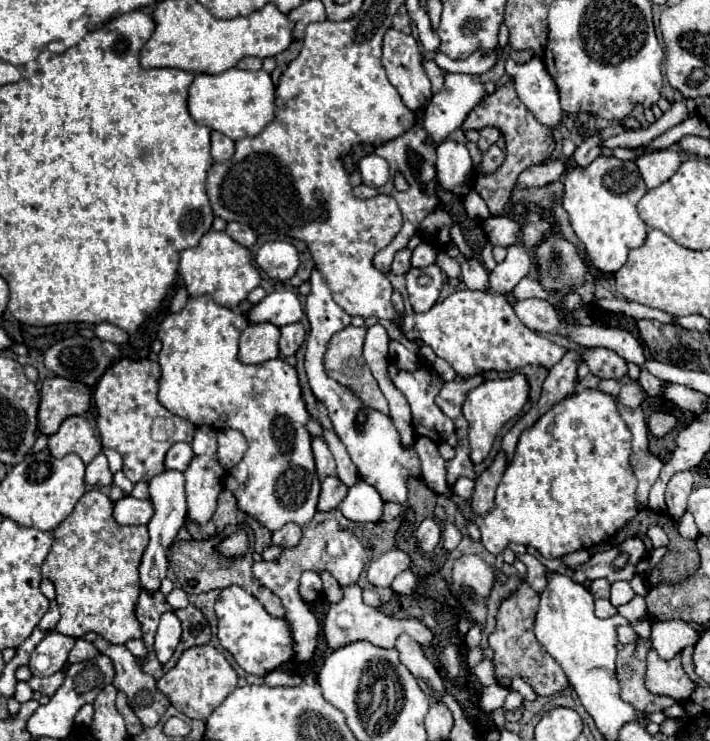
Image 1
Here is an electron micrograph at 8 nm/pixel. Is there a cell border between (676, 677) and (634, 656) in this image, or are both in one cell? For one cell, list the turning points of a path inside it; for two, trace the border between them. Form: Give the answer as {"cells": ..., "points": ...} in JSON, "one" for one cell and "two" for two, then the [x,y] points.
{"cells":"two","points":[[653,649],[647,653],[646,688],[652,694],[669,696],[676,700],[676,703]]}

